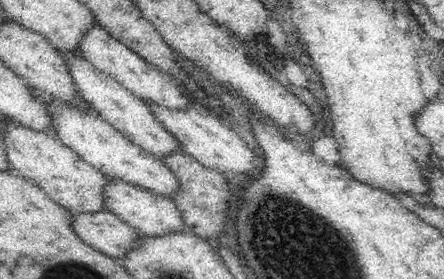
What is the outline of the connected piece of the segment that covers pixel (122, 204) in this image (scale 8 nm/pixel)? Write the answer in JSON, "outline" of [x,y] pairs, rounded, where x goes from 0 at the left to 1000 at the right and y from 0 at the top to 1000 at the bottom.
{"outline":[[[245,634],[245,659],[230,699],[234,753],[257,763],[277,796],[293,803],[315,842],[365,849],[381,835],[417,824],[410,767],[381,706],[336,688],[313,667],[255,634]]]}

